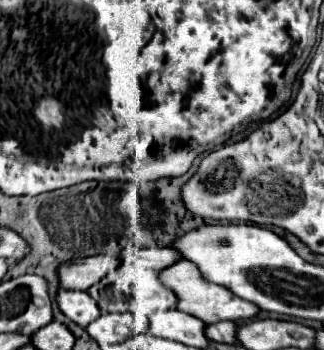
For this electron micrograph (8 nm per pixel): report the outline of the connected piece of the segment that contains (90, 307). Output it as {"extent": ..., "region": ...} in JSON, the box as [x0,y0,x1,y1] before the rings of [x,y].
{"extent":[55,289,101,326],"region":[[[60,289],[55,300],[59,310],[79,326],[87,326],[101,314],[87,292]]]}

